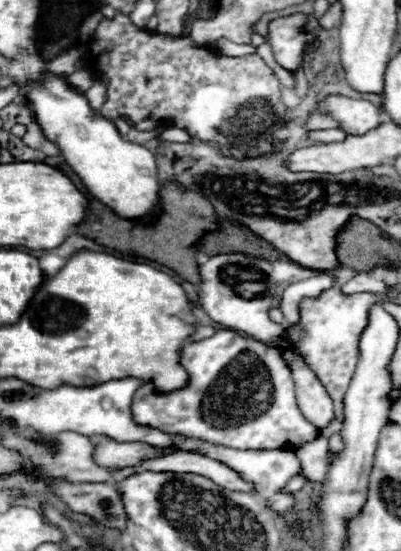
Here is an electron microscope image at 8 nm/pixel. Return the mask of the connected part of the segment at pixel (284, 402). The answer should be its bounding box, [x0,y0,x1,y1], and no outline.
[131,328,317,450]

